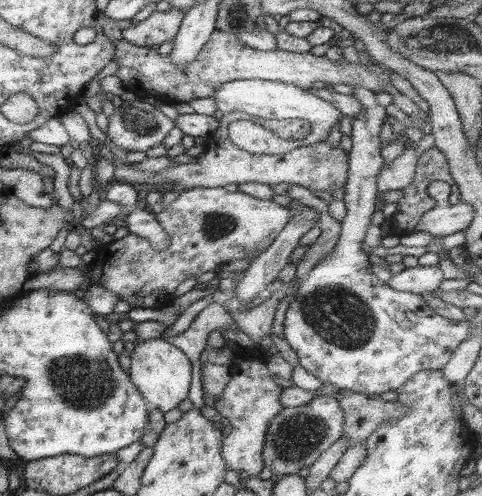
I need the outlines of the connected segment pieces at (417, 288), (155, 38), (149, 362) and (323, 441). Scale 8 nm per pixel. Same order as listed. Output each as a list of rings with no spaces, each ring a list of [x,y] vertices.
[[[413,266],[405,268],[399,274],[393,274],[389,282],[385,282],[389,288],[399,290],[399,292],[413,292],[413,294],[423,294],[423,292],[435,292],[439,282],[445,280],[443,272],[439,266]]]
[[[167,10],[167,12],[153,12],[149,22],[131,22],[129,28],[121,32],[123,40],[139,46],[151,48],[153,44],[171,42],[179,32],[179,26],[185,18],[183,10]]]
[[[145,340],[135,342],[135,348],[131,350],[131,366],[129,366],[129,382],[137,388],[139,396],[159,412],[169,412],[179,406],[179,402],[189,398],[189,386],[191,386],[191,364],[187,356],[177,350],[167,340]]]
[[[321,394],[309,400],[305,406],[281,410],[267,426],[263,446],[263,466],[271,468],[275,476],[291,476],[303,468],[309,468],[331,444],[343,436],[343,412],[339,402],[331,394]]]

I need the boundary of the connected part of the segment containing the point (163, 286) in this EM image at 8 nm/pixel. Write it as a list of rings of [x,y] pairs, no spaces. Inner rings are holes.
[[[191,188],[179,194],[177,200],[173,200],[169,206],[165,206],[159,214],[155,214],[157,222],[163,226],[163,230],[169,236],[169,246],[165,250],[153,248],[149,242],[145,242],[141,236],[129,234],[125,238],[113,240],[109,244],[101,244],[95,258],[89,264],[83,264],[81,268],[61,268],[49,274],[35,274],[29,276],[29,280],[23,284],[23,292],[27,290],[65,290],[73,292],[79,290],[81,284],[89,286],[101,286],[113,294],[117,294],[121,300],[125,300],[131,308],[165,308],[169,300],[175,298],[175,288],[187,280],[191,274],[203,274],[207,270],[215,270],[217,264],[245,258],[255,250],[267,250],[275,238],[281,234],[285,224],[291,220],[291,212],[285,206],[279,206],[271,200],[257,200],[253,196],[247,196],[243,192],[227,192],[225,188]]]

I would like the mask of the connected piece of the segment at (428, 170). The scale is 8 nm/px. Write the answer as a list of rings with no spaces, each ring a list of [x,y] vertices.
[[[425,150],[417,160],[413,182],[399,190],[399,200],[395,202],[397,212],[387,220],[391,224],[393,236],[401,238],[401,236],[413,234],[421,216],[425,216],[425,212],[433,210],[437,206],[425,194],[427,184],[433,182],[433,180],[443,180],[451,186],[449,204],[459,204],[461,202],[461,194],[459,194],[459,188],[457,188],[455,180],[451,178],[451,174],[445,174],[445,158],[429,156],[429,150]]]

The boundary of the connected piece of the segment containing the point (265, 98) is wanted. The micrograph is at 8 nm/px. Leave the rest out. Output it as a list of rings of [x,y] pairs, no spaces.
[[[233,80],[227,84],[221,84],[221,88],[215,92],[215,106],[221,112],[245,112],[249,116],[259,116],[265,120],[307,120],[309,122],[309,136],[305,136],[303,140],[295,140],[291,144],[295,144],[293,148],[269,148],[267,144],[263,148],[245,148],[245,152],[251,154],[271,154],[271,156],[283,156],[295,148],[305,148],[311,144],[319,144],[325,142],[327,134],[335,128],[335,124],[341,120],[341,112],[329,104],[327,100],[315,96],[313,92],[305,90],[305,88],[297,88],[293,84],[281,84],[281,82],[271,82],[271,80]]]

